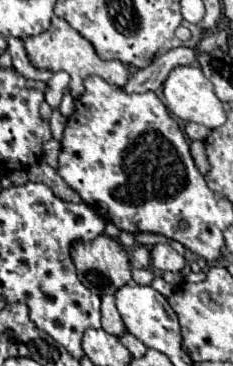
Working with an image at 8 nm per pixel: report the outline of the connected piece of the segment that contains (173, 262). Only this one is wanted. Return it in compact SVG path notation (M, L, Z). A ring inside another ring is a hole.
M155 244L151 248L153 266L161 272L179 272L185 266L185 258L177 254L169 244Z

